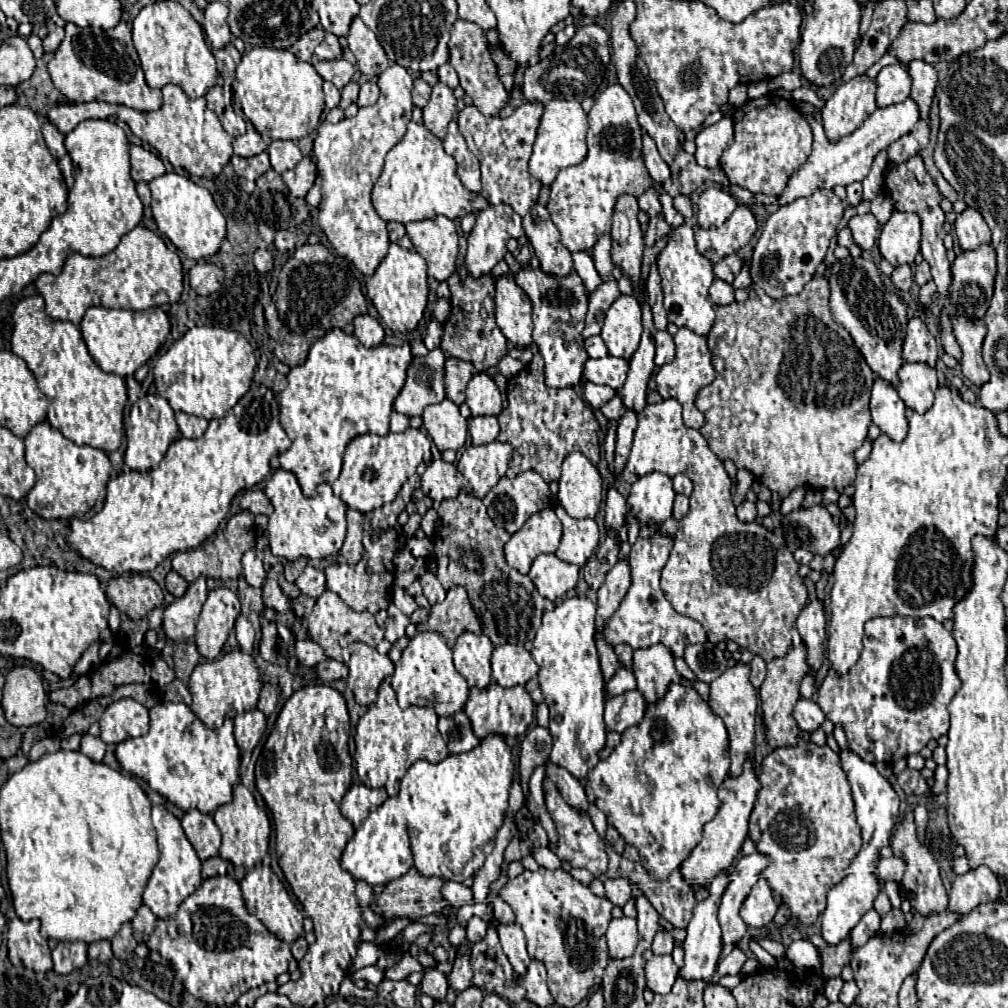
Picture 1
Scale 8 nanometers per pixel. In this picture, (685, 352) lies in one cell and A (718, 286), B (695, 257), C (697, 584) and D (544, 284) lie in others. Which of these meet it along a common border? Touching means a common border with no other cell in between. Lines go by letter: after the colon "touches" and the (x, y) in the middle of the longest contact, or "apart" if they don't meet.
A: apart
B: touches (693, 331)
C: touches (681, 413)
D: apart

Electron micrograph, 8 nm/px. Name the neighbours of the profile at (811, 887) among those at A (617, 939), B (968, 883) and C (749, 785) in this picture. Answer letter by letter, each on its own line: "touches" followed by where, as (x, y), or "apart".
A: apart
B: apart
C: touches (755, 800)

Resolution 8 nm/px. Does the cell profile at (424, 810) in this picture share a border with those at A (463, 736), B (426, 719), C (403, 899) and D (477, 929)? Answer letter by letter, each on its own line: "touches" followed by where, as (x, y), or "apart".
A: touches (474, 747)
B: touches (412, 764)
C: touches (418, 872)
D: apart

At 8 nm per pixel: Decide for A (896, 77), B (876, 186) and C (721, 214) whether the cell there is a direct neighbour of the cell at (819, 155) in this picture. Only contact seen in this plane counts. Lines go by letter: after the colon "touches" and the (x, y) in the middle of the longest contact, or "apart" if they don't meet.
A: touches (894, 104)
B: touches (872, 163)
C: apart

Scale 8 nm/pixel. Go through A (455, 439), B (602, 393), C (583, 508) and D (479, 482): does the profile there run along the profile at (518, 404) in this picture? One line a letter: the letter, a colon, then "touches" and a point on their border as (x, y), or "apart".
A: apart
B: touches (587, 402)
C: touches (569, 454)
D: touches (510, 455)

